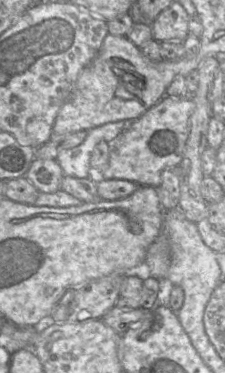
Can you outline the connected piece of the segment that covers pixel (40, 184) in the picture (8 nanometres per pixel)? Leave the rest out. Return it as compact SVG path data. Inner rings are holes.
M35 159L25 178L41 193L54 193L60 190L63 171L54 159Z

